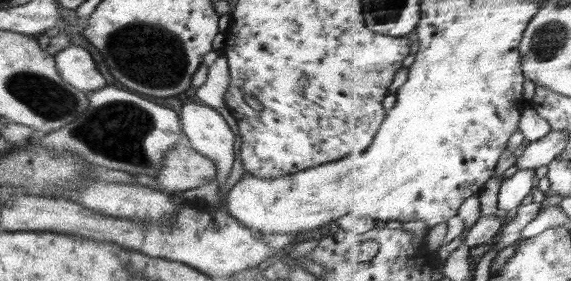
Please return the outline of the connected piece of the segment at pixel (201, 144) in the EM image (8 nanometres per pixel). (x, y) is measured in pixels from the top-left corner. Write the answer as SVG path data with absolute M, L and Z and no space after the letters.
M191 102L183 104L180 110L180 121L183 134L190 140L192 147L207 158L210 158L215 163L217 170L216 178L214 179L219 186L225 185L229 174L233 167L235 154L233 153L233 144L235 144L235 134L231 131L225 118L210 106Z

